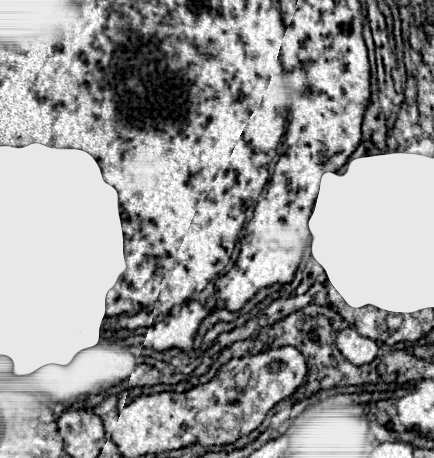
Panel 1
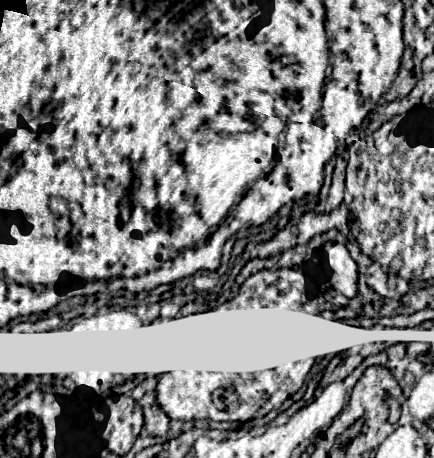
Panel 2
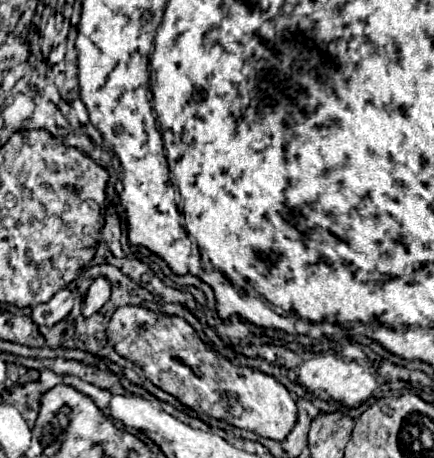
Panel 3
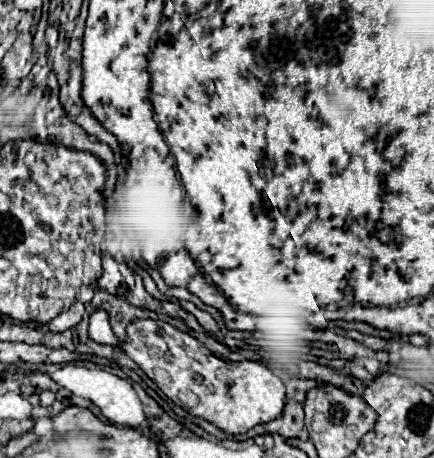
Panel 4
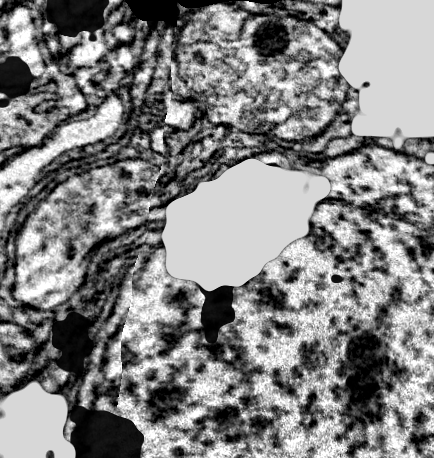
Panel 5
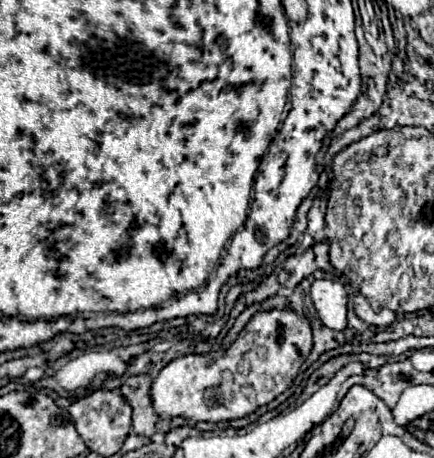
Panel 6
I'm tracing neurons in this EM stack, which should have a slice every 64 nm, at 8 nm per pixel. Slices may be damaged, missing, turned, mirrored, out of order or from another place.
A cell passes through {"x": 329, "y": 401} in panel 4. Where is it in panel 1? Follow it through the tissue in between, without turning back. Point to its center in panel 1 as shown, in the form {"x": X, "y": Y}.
{"x": 82, "y": 433}

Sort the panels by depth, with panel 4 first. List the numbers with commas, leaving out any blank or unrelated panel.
4, 5, 6, 2, 3, 1

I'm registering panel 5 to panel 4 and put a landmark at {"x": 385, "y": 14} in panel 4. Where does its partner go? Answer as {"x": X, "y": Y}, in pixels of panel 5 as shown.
{"x": 359, "y": 451}

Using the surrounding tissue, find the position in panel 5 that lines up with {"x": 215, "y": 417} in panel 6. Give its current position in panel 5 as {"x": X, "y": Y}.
{"x": 21, "y": 240}

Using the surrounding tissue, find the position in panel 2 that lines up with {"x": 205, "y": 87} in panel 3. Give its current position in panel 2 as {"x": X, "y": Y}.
{"x": 267, "y": 49}

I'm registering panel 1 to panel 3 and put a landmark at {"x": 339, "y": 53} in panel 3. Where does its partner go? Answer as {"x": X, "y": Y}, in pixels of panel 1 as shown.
{"x": 105, "y": 54}

